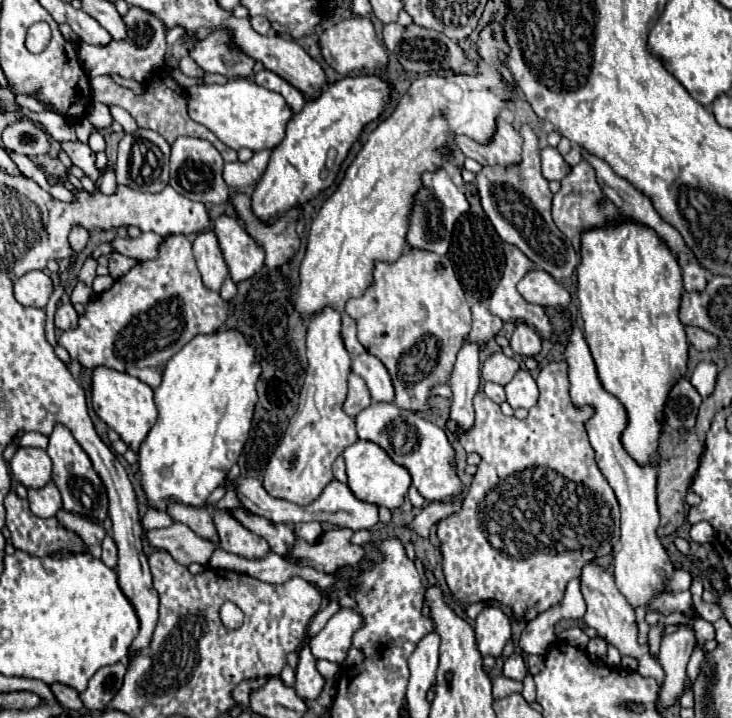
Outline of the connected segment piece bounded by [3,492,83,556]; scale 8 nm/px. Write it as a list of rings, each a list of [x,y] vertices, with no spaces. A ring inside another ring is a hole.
[[[15,492],[7,494],[3,506],[5,506],[5,526],[9,528],[9,532],[11,532],[11,544],[17,550],[23,550],[23,552],[27,552],[31,556],[49,556],[55,550],[81,552],[83,540],[75,532],[69,532],[69,530],[61,528],[59,522],[57,522],[57,518],[45,520],[45,518],[39,518],[39,516],[31,514],[27,500],[21,500]]]

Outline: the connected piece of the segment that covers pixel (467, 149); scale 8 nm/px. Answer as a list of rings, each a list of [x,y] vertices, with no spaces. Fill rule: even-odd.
[[[497,118],[495,136],[489,140],[489,144],[479,144],[469,136],[461,136],[461,134],[453,134],[453,142],[459,146],[459,150],[465,156],[477,160],[481,166],[487,166],[489,162],[511,164],[521,160],[523,138],[509,122],[501,118]]]

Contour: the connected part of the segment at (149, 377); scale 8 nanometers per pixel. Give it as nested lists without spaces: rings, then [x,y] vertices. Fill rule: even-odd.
[[[177,234],[161,242],[159,258],[139,262],[123,278],[115,280],[107,292],[95,296],[87,304],[85,316],[79,318],[79,326],[59,336],[59,346],[87,368],[103,364],[119,372],[127,370],[131,376],[155,388],[161,384],[167,360],[175,356],[183,344],[199,334],[217,332],[225,320],[227,304],[217,292],[205,288],[195,266],[189,238]]]

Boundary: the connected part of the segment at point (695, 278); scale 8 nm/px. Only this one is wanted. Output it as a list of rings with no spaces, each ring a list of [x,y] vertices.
[[[685,264],[683,266],[683,288],[687,292],[703,292],[707,288],[707,270],[699,264]]]

